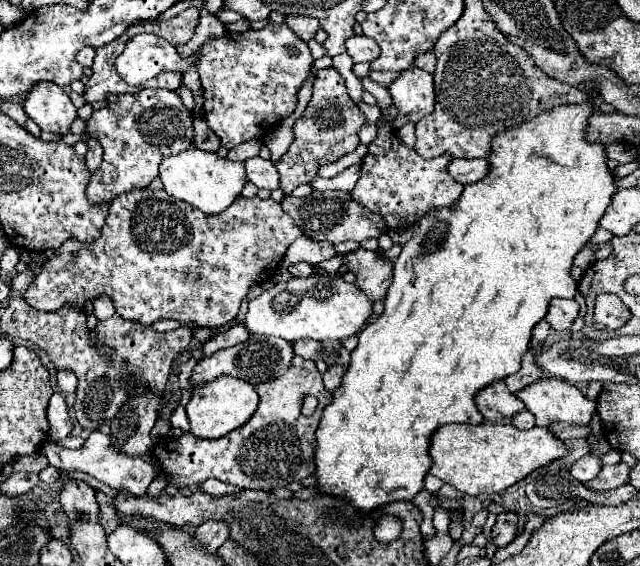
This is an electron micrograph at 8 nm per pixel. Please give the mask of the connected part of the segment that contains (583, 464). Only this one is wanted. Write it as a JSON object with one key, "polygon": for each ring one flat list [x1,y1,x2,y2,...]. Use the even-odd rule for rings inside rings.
{"polygon":[[595,443,595,453,593,453,593,455,585,455,585,457,581,457,579,461,575,461,573,467,571,467,571,475,573,475,577,481,581,481,581,483,587,483,587,481,595,479,597,473,599,473,599,469,603,467,601,461,599,461,599,457,601,457,605,451,607,451,607,445,605,445,605,443]]}

